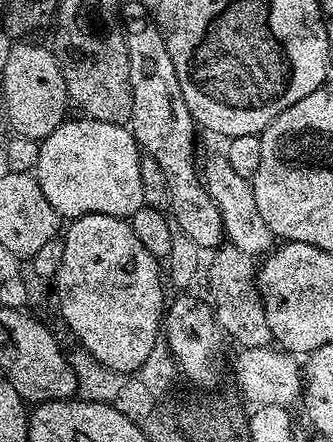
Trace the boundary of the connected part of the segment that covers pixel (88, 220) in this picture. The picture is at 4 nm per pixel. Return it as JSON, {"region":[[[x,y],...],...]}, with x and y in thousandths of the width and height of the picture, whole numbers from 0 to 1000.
{"region":[[[261,484],[216,500],[189,525],[195,563],[189,602],[165,636],[183,715],[240,785],[255,787],[309,828],[336,839],[411,839],[444,814],[444,801],[489,751],[489,717],[502,704],[495,652],[483,645],[486,600],[405,538],[384,495],[321,484]]]}

